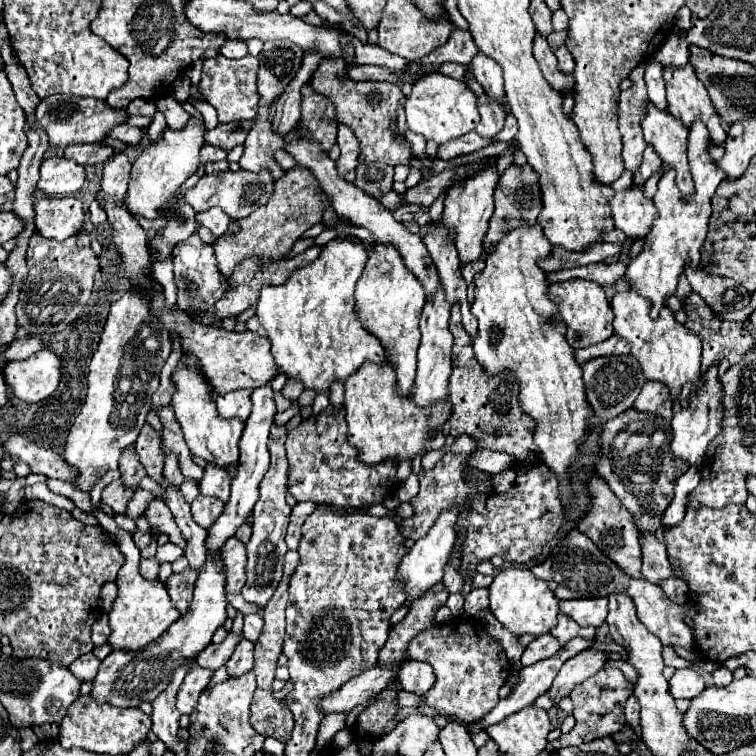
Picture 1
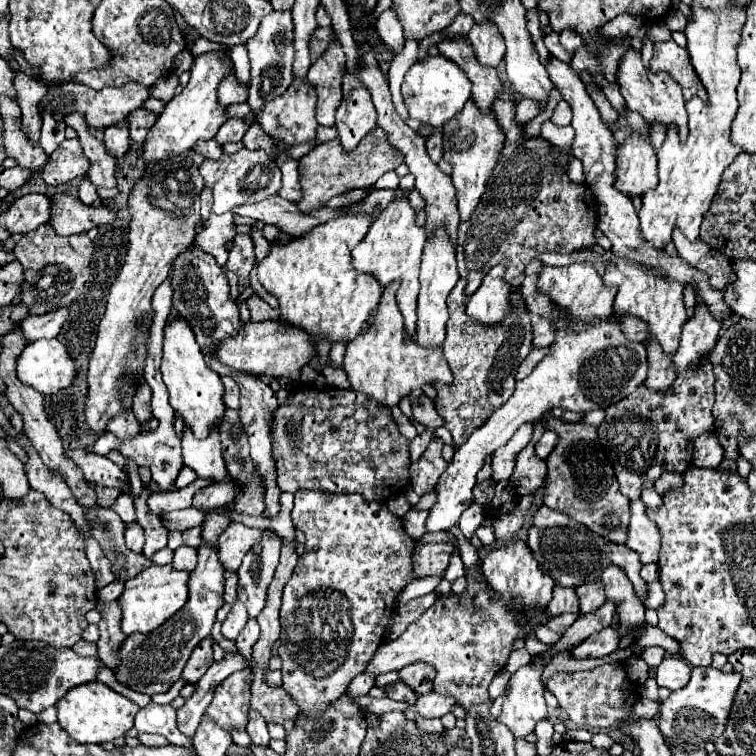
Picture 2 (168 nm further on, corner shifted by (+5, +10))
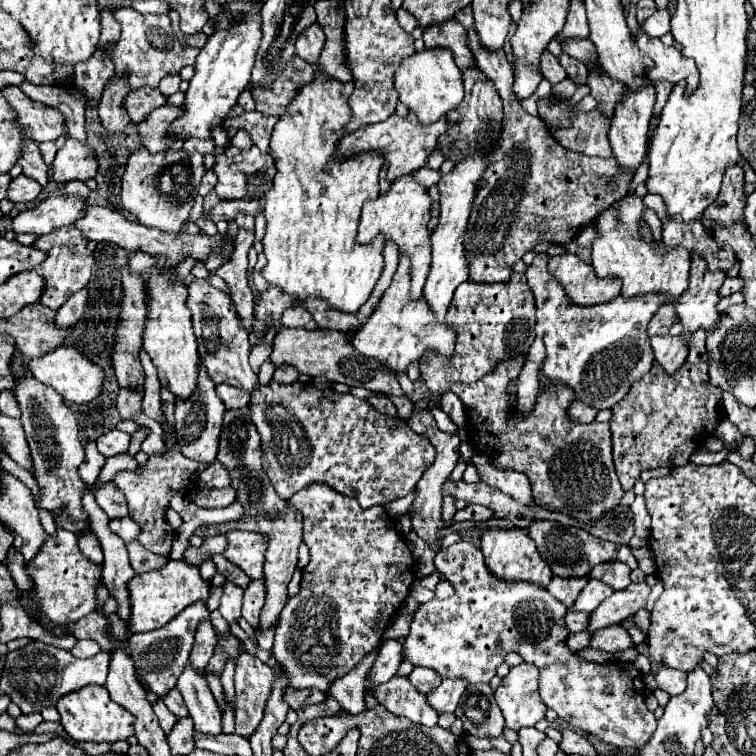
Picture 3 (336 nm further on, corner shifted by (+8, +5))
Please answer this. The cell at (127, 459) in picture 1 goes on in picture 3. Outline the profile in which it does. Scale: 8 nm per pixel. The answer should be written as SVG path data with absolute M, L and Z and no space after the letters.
M120 390L116 398L116 408L122 420L132 420L142 414L142 396L132 390Z

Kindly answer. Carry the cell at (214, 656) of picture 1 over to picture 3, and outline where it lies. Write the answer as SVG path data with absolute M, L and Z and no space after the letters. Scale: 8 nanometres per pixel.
M226 582L224 584L224 594L220 598L220 614L226 618L228 624L234 624L238 622L240 618L240 608L242 608L242 594L244 590L232 582Z

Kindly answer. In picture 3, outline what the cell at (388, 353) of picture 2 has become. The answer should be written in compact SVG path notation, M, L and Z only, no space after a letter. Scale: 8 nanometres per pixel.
M400 256L398 270L394 274L394 280L390 288L382 294L378 306L374 308L368 322L356 330L352 338L352 346L366 358L374 358L388 366L394 374L408 372L408 368L414 362L420 362L424 354L436 352L444 358L450 358L454 354L454 338L456 334L444 324L434 320L432 312L428 310L426 302L420 298L416 302L410 300L410 260L406 256Z

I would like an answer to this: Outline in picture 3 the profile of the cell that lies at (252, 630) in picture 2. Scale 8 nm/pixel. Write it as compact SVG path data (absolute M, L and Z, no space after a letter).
M240 646L240 654L236 658L236 734L242 738L250 738L258 728L264 706L270 698L270 690L274 684L276 670L266 666L256 656L248 654L244 646Z

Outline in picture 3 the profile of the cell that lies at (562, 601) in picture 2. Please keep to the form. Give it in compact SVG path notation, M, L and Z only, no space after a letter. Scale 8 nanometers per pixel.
M554 576L548 586L548 592L570 610L572 604L576 602L580 590L586 586L586 582L588 582L588 578L556 578Z

